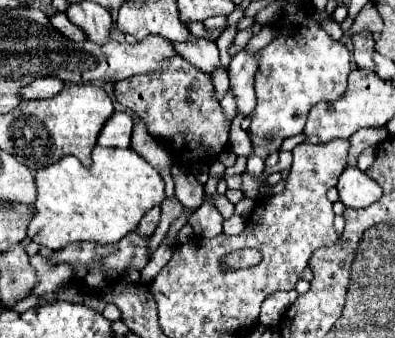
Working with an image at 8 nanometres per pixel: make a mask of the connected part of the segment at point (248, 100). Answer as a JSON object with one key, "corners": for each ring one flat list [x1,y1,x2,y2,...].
{"corners":[[247,49,237,51,237,55,233,57,227,73,231,79,231,89,237,97,237,107,239,113,243,115,251,115,255,109,255,91,253,91,253,77,255,77,255,69,257,69,257,55,249,53]]}

